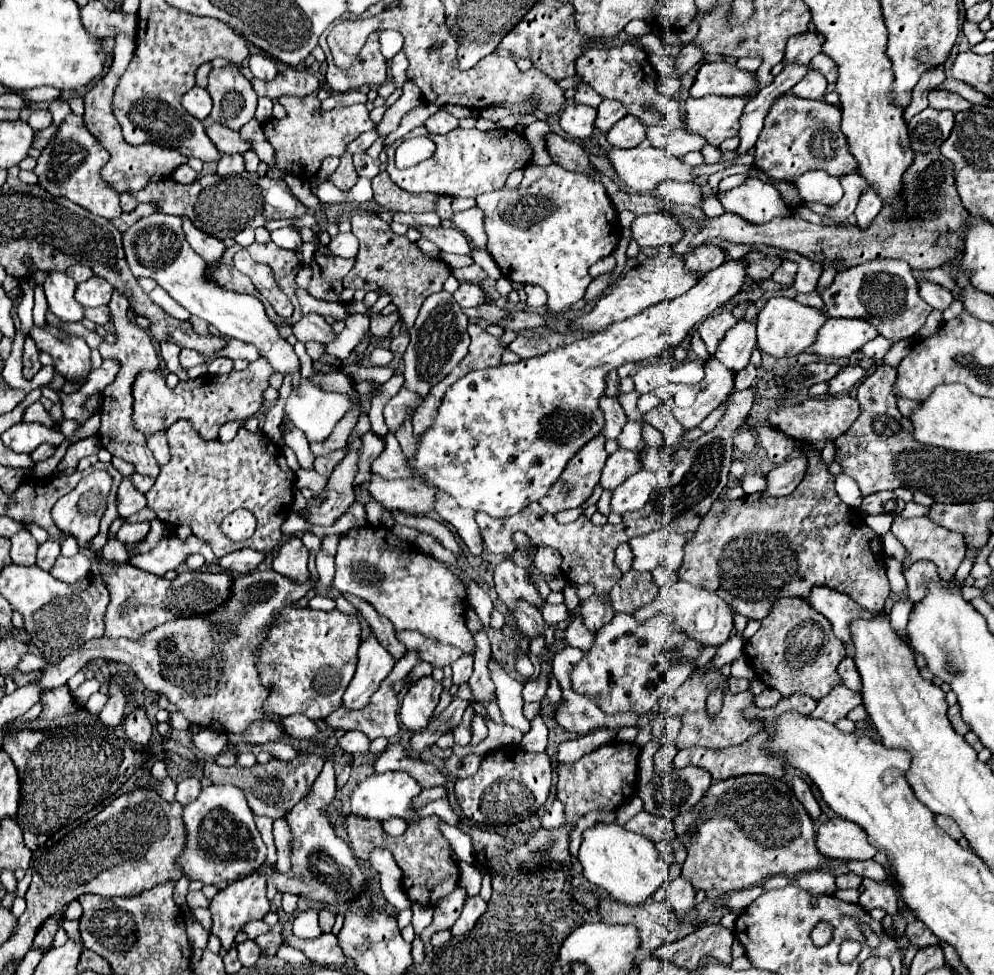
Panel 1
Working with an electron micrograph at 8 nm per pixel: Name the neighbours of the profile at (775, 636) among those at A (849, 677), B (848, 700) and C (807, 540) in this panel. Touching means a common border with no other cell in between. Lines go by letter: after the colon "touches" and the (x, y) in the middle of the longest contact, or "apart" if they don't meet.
A: touches (838, 665)
B: touches (829, 692)
C: touches (781, 598)

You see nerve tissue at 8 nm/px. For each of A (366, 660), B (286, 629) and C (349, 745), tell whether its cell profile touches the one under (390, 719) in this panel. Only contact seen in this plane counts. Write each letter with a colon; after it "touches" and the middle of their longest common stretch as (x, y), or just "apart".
A: touches (368, 699)
B: touches (332, 712)
C: touches (360, 731)

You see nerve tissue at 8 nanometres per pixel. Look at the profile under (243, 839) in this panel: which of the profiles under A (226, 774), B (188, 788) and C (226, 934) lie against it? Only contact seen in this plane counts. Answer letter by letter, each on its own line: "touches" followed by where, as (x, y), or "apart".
A: touches (240, 790)
B: touches (196, 797)
C: touches (238, 879)

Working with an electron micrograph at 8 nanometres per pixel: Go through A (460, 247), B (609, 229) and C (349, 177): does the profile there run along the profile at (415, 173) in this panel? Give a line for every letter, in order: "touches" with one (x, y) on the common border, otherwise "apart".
A: apart
B: touches (490, 191)
C: apart

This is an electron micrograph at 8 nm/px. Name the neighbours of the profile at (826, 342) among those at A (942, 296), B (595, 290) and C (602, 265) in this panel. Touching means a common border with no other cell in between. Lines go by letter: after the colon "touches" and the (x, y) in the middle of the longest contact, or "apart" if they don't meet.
A: apart
B: apart
C: apart

